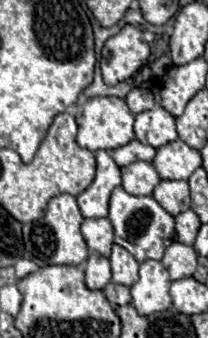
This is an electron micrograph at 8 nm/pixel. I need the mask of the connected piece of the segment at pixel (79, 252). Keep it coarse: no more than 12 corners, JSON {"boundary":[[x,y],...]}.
{"boundary":[[72,195],[24,225],[36,265],[84,265],[88,247]]}

